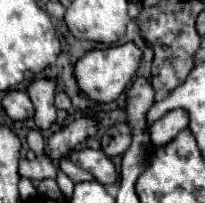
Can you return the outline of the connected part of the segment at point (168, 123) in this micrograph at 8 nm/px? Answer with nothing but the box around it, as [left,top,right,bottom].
[150,110,188,146]

